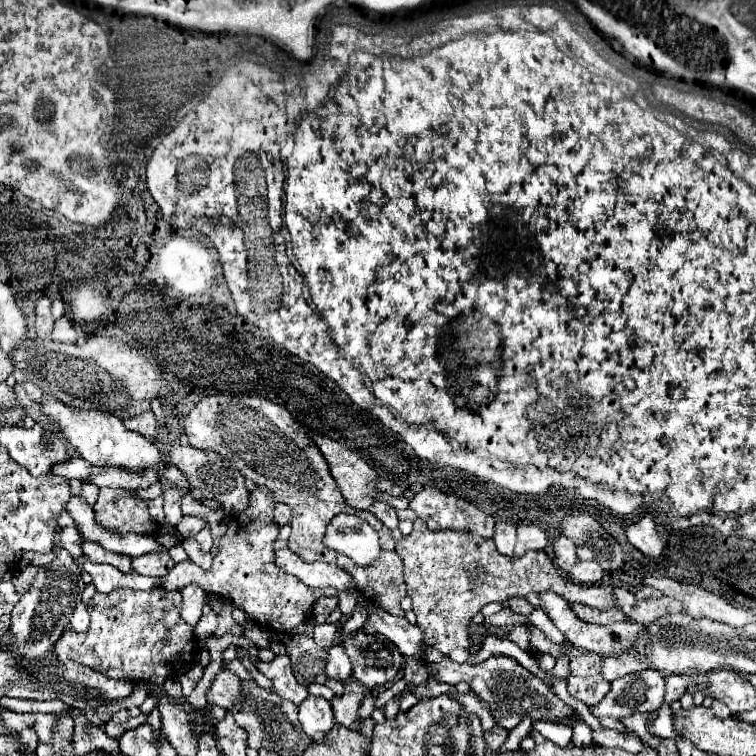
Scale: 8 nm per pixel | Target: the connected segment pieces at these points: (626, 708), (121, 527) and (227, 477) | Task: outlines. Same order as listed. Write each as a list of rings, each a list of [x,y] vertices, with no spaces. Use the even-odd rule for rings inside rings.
[[[658,671],[630,673],[622,679],[612,681],[610,693],[598,703],[592,713],[596,717],[610,715],[624,719],[634,713],[648,713],[660,709],[664,699],[664,677]]]
[[[100,489],[98,503],[94,505],[96,521],[102,527],[118,533],[136,531],[140,535],[156,535],[158,523],[150,517],[146,503],[126,489]]]
[[[190,445],[186,447],[176,447],[172,449],[170,457],[166,459],[168,463],[176,465],[182,473],[186,473],[190,485],[194,489],[198,489],[202,493],[204,499],[208,501],[218,501],[222,503],[222,507],[228,511],[228,513],[238,513],[238,511],[244,511],[248,507],[248,489],[244,485],[244,477],[240,475],[240,471],[234,467],[232,461],[228,461],[226,457],[222,457],[220,453],[212,453],[212,451],[200,451],[200,449],[194,449]]]

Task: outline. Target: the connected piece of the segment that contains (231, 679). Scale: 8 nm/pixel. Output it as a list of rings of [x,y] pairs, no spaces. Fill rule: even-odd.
[[[220,671],[214,679],[214,683],[210,685],[210,689],[206,691],[206,701],[210,705],[228,709],[234,703],[240,703],[242,695],[244,695],[242,681],[230,671]]]

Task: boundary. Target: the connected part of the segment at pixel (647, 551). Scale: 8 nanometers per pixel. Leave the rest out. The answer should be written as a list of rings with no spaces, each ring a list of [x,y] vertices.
[[[648,513],[626,527],[626,537],[638,551],[648,557],[660,557],[664,551],[664,543],[656,531],[656,521]]]

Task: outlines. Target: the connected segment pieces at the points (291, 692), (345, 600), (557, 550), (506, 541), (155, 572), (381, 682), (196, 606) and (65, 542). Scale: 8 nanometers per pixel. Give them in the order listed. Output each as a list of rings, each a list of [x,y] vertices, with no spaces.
[[[238,649],[237,656],[248,657],[255,667],[258,667],[260,673],[264,673],[270,681],[272,681],[272,689],[276,695],[280,695],[282,699],[292,701],[294,705],[300,705],[306,697],[308,691],[306,687],[302,687],[296,679],[294,673],[290,669],[290,659],[288,655],[276,655],[276,659],[272,663],[255,662],[245,649]]]
[[[338,593],[338,609],[342,613],[342,617],[350,617],[356,605],[356,597],[350,593]]]
[[[562,535],[556,541],[552,541],[552,551],[554,551],[554,561],[556,561],[558,569],[568,573],[576,563],[576,547],[574,547],[574,543]]]
[[[498,523],[496,525],[496,535],[494,535],[496,549],[502,555],[514,555],[514,543],[516,543],[516,525],[512,523]]]
[[[166,549],[162,551],[154,551],[154,553],[146,553],[140,557],[132,559],[132,567],[134,571],[138,571],[140,575],[148,575],[148,577],[164,577],[170,571],[170,555]]]
[[[360,629],[358,635],[344,641],[344,649],[352,661],[352,677],[368,689],[388,685],[402,667],[398,647],[378,633],[368,635]]]
[[[188,585],[180,593],[182,593],[182,611],[180,611],[180,615],[186,623],[196,625],[200,615],[202,615],[202,605],[204,605],[206,593],[198,585]]]
[[[64,527],[56,533],[56,543],[70,551],[74,559],[82,557],[82,535],[76,531],[76,527]]]

